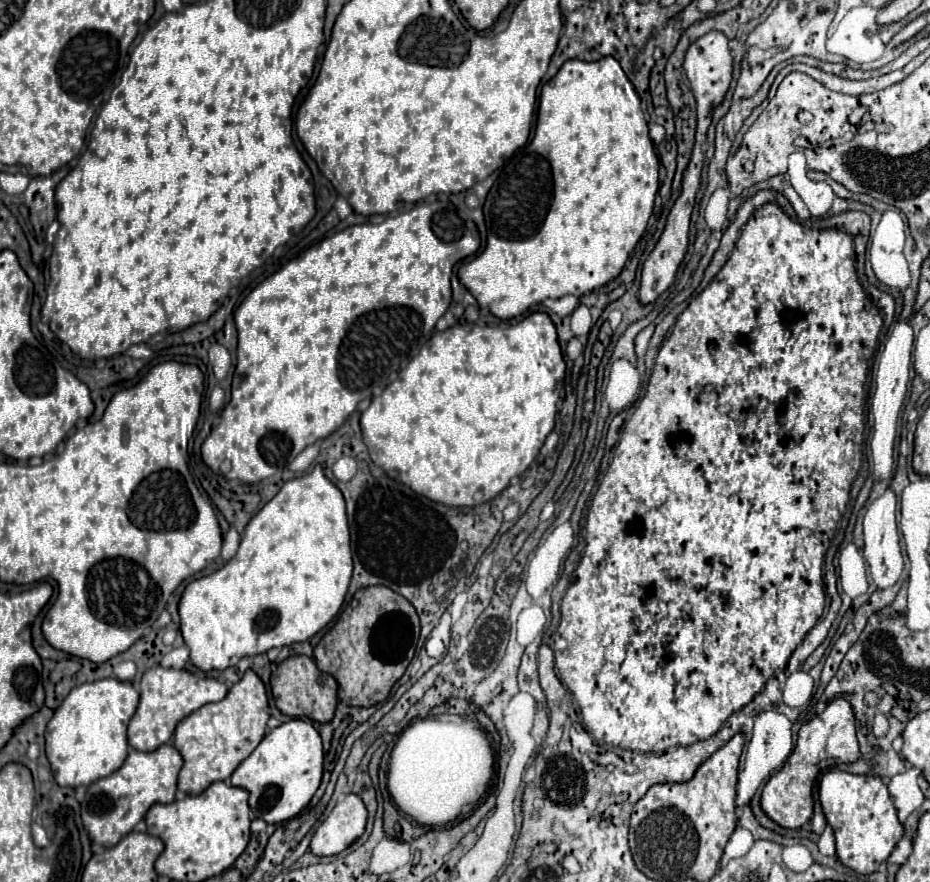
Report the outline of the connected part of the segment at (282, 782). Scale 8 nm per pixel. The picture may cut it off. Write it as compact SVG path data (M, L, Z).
M290 719L264 735L260 745L236 767L230 781L250 793L254 817L266 823L282 823L294 819L310 803L322 781L322 769L324 751L318 731L308 721Z

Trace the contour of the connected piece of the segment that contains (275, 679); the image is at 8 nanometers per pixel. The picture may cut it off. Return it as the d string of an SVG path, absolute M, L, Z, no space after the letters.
M292 655L284 659L278 665L278 669L272 673L270 687L274 691L276 707L288 717L298 717L298 713L302 713L304 717L318 723L328 723L334 717L334 711L338 705L338 697L336 697L338 683L332 675L322 673L316 667L316 663L306 655Z

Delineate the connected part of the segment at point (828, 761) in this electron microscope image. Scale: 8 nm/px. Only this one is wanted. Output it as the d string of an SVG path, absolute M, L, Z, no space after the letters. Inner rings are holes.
M836 697L828 707L816 715L812 721L804 723L798 731L796 747L786 759L784 767L774 773L762 791L762 809L778 825L796 829L810 821L814 813L814 781L820 771L834 767L838 763L852 763L860 757L860 747L856 739L856 717L852 705L844 697Z

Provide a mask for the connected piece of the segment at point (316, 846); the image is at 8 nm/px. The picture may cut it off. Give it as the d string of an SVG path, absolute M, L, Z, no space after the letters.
M354 793L346 795L316 829L310 851L320 857L342 853L364 833L366 817L368 813L362 799Z

